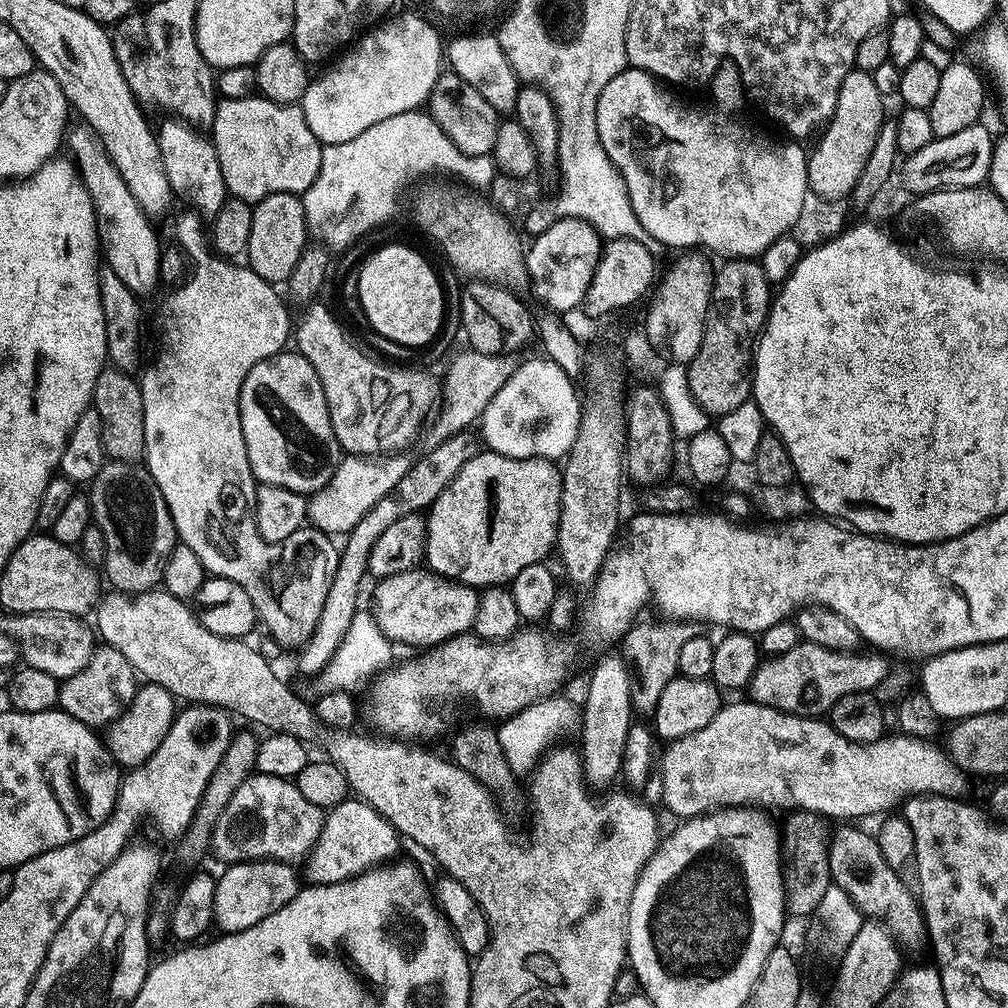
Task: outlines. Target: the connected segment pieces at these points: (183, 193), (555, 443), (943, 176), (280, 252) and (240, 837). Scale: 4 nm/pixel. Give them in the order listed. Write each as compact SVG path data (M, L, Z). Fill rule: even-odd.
M174 118L166 120L166 124L158 130L162 166L166 166L166 178L170 178L170 186L177 197L186 202L187 207L196 212L197 217L211 218L222 210L222 202L229 199L230 193L222 178L222 166L218 162L216 148L207 135L197 129L179 122Z
M539 358L540 360L528 360L524 365L513 371L512 377L494 394L494 398L486 406L484 415L479 421L478 428L484 431L484 440L491 451L509 456L510 458L534 458L541 456L543 460L553 462L567 457L568 451L574 446L574 438L580 429L580 414L582 400L576 396L576 388L573 377L568 376L558 367L553 360Z
M977 122L966 130L958 130L958 134L937 136L922 150L911 153L908 160L899 169L899 183L905 184L907 191L912 194L939 192L942 188L974 188L983 185L988 178L990 158L994 143L993 133L983 128L983 123Z
M279 192L255 201L250 222L247 267L253 268L273 286L283 285L309 243L310 233L304 217L304 201L297 193Z
M253 774L238 786L234 798L222 810L222 818L214 826L212 835L211 851L216 852L225 865L242 864L249 860L282 860L296 862L296 859L307 857L312 847L316 845L318 834L324 825L325 809L314 806L309 802L295 786L291 779L282 776L262 776Z

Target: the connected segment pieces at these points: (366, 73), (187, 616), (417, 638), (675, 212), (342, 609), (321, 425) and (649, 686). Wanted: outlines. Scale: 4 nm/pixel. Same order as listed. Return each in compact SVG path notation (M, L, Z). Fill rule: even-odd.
M419 14L395 16L365 31L339 57L341 60L333 68L326 69L317 80L315 77L309 83L308 89L304 92L302 107L306 126L310 126L310 130L320 139L321 145L350 142L350 138L358 138L362 130L370 130L370 126L374 126L374 122L382 122L382 118L417 111L432 93L434 82L440 77L442 71L440 36L431 28L433 25Z
M119 590L109 591L110 594L105 593L97 603L97 607L94 612L96 616L96 624L94 623L97 633L104 638L103 643L111 648L118 650L120 654L137 672L139 677L142 677L145 681L151 684L162 686L168 692L170 692L177 699L189 703L203 703L209 707L223 708L224 711L232 713L233 715L238 714L244 719L254 722L260 726L264 726L269 731L279 731L282 733L288 733L292 737L298 737L301 740L308 742L314 732L314 726L316 727L315 711L310 704L306 704L299 696L274 672L275 667L266 659L260 655L257 649L248 643L245 639L228 639L225 636L211 634L210 630L206 629L203 623L199 620L197 613L185 602L178 599L174 595L170 595L166 590L149 590L147 592L138 593L124 593Z
M424 566L377 579L375 583L370 605L372 618L393 645L413 644L420 648L416 650L427 650L453 636L465 635L476 623L480 597L471 584L449 580Z
M731 62L721 63L710 81L710 87L712 87L712 96L716 99L716 108L699 108L698 105L687 104L682 97L675 96L672 93L675 91L658 82L655 76L643 72L640 68L629 66L614 78L610 78L610 82L606 82L606 90L602 90L602 94L598 98L598 110L596 111L598 136L610 162L614 162L614 166L620 171L620 177L626 182L626 190L630 194L634 214L638 214L638 222L642 222L642 226L646 226L646 230L655 240L662 242L669 249L678 248L677 250L692 250L697 247L695 244L701 244L701 249L707 250L709 253L717 252L720 258L738 260L758 258L768 249L770 242L789 235L797 227L803 200L810 192L808 156L796 145L799 143L795 139L775 140L774 137L767 136L766 133L759 132L756 128L751 128L746 121L736 117L735 108L740 108L746 104L746 93L740 83L740 71L737 70L735 64Z
M452 434L449 437L449 440L442 441L437 448L430 449L421 460L413 459L408 472L402 474L398 486L394 486L394 490L390 490L390 494L383 496L377 504L370 506L362 522L358 522L358 526L354 526L351 532L347 533L343 541L345 544L340 548L338 570L332 572L332 585L326 594L326 606L322 610L322 618L318 620L312 639L306 645L311 652L316 652L316 665L320 669L328 666L342 638L346 638L346 630L350 630L350 622L358 610L359 604L356 603L360 600L360 579L369 575L368 563L370 550L374 550L374 542L378 542L379 536L392 523L398 522L398 518L431 509L432 503L439 498L442 490L451 488L458 470L462 470L462 466L473 455L474 448L464 444L463 435Z
M285 350L258 362L242 386L240 417L252 475L260 484L311 494L330 482L342 449L330 422L322 382L305 356Z
M664 622L668 624L644 624L634 626L629 629L627 635L622 641L623 659L626 661L628 671L628 682L630 684L630 702L632 703L633 713L651 717L658 706L658 698L662 698L662 690L670 686L672 679L678 675L680 667L678 666L678 654L682 651L682 645L690 642L690 638L698 635L698 628L692 622Z

